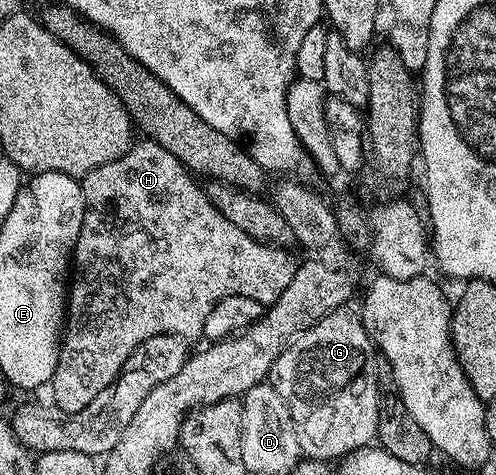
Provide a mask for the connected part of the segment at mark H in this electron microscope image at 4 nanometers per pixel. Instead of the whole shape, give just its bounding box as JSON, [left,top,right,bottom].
[48,137,292,414]

